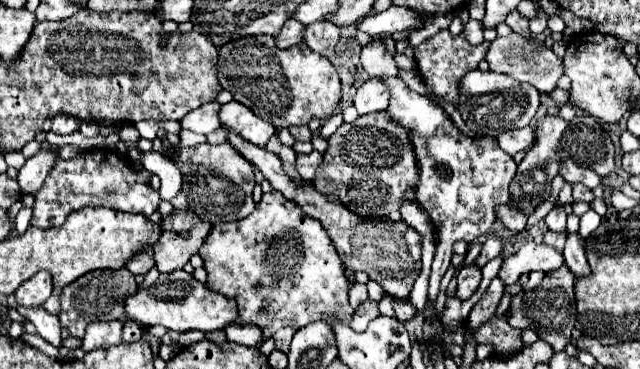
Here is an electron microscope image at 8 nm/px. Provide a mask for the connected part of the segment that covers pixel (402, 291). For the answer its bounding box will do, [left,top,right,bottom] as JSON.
[227,130,421,298]

